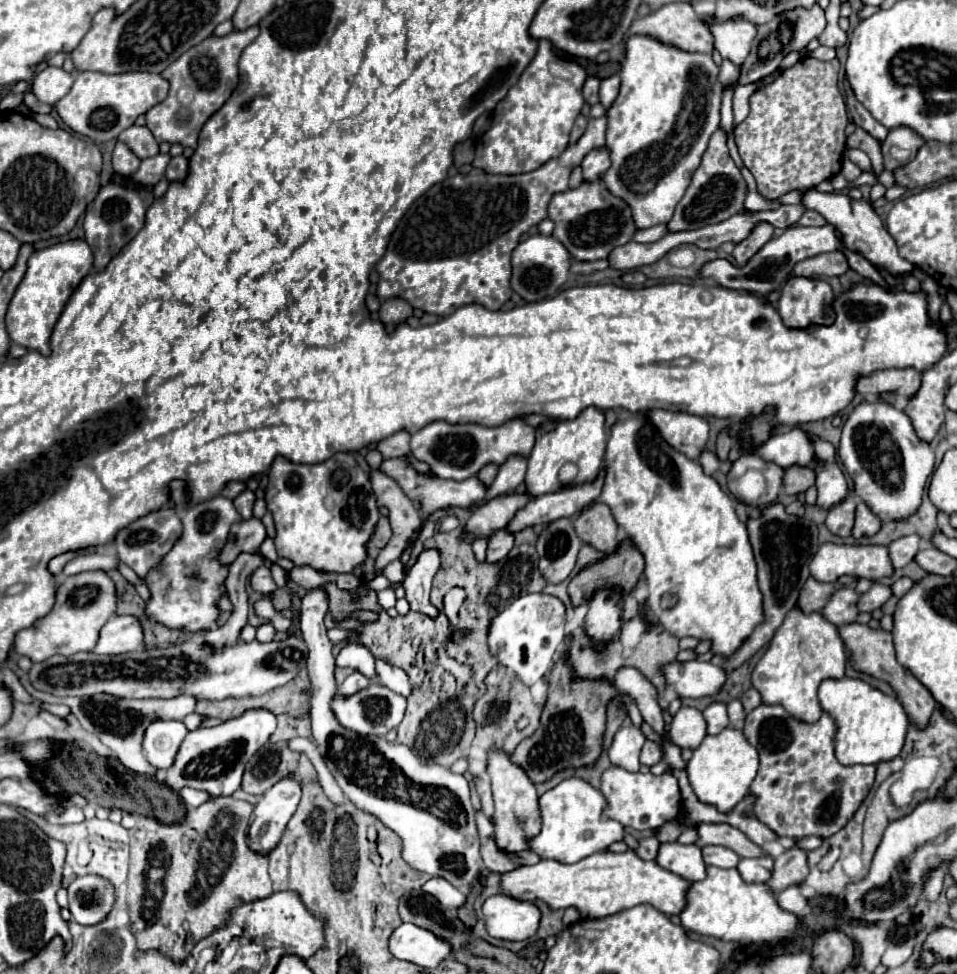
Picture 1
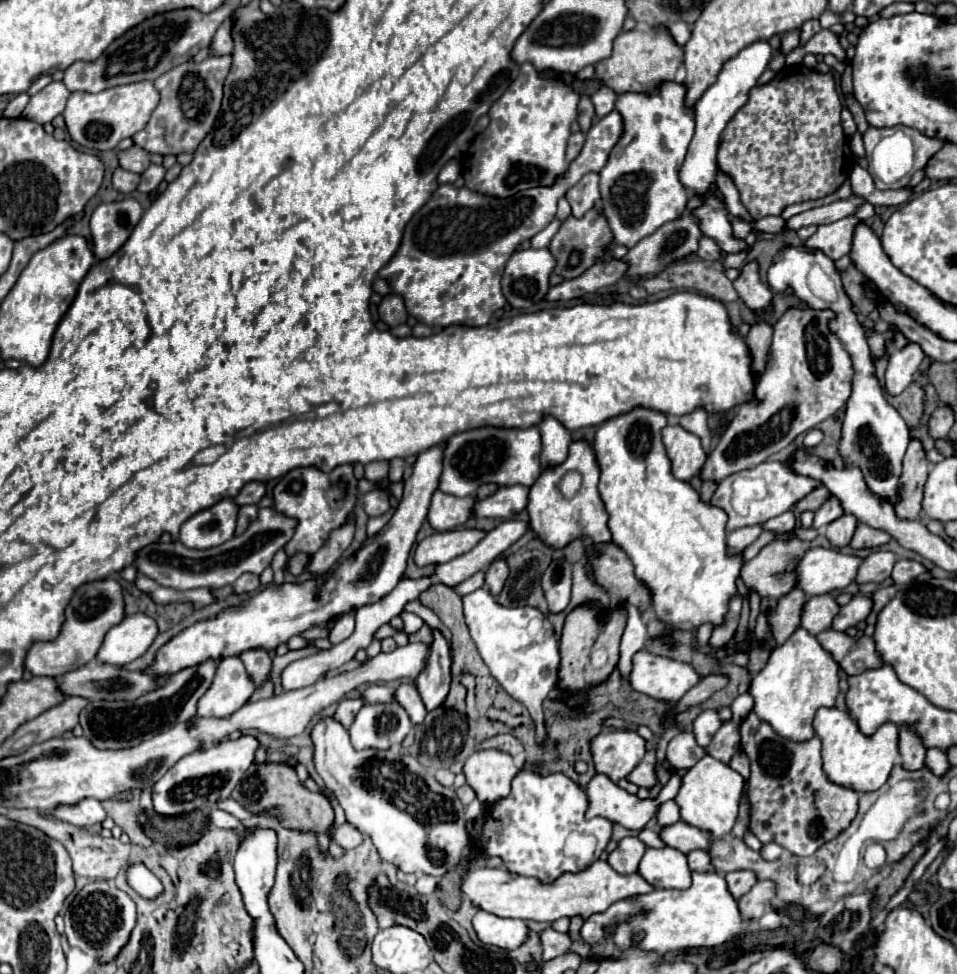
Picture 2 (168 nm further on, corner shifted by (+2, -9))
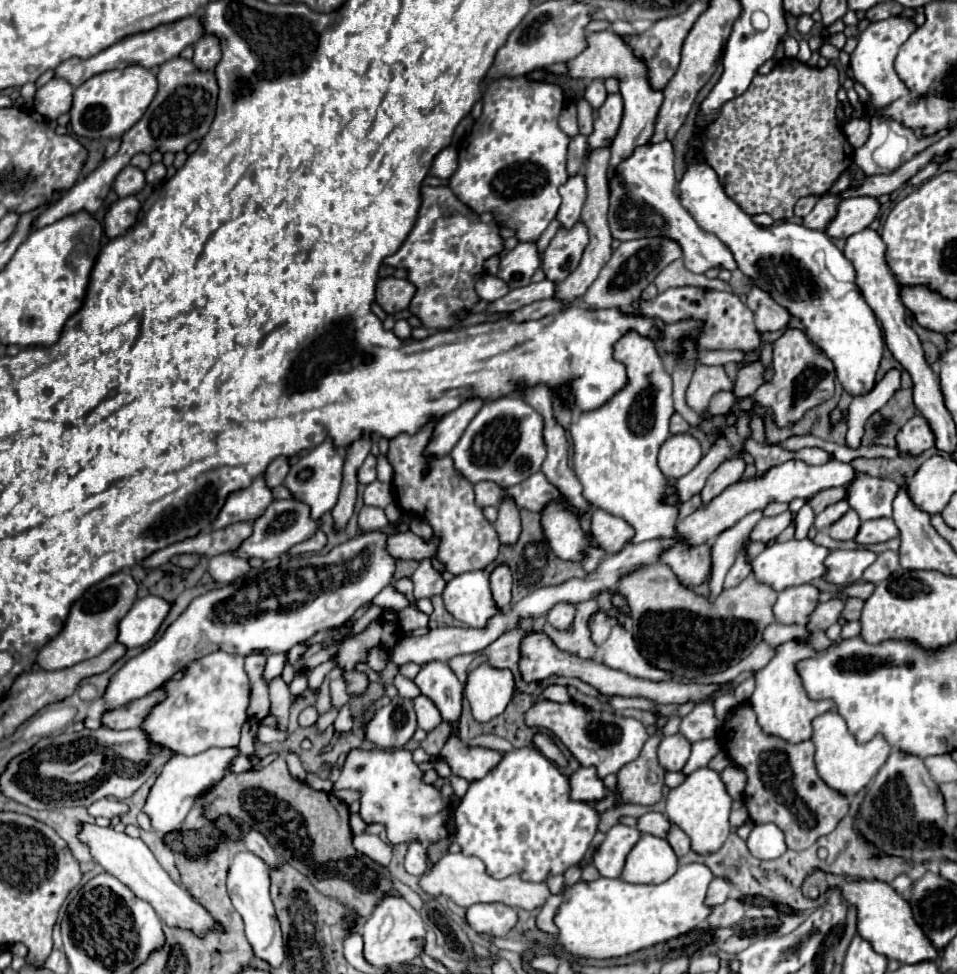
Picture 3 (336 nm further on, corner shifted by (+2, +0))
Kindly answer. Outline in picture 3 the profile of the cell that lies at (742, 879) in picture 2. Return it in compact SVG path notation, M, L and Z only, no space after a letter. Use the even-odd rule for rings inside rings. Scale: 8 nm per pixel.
M714 878L708 886L708 894L706 894L706 906L718 906L722 904L728 896L732 894L732 884L726 882L724 878Z

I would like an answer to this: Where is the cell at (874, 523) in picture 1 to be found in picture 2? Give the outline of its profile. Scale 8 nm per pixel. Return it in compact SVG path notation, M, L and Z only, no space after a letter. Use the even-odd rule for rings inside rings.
M858 523L856 527L856 533L852 537L852 543L850 547L852 549L864 549L864 547L880 547L884 543L888 543L892 537L886 533L886 531L880 531L880 529L874 529L874 527L868 527L864 523Z

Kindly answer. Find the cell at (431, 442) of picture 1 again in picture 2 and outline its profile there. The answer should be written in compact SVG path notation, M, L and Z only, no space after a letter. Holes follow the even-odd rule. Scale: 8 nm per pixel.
M480 427L474 431L462 431L444 441L442 475L438 489L454 497L466 497L474 495L482 483L530 487L538 475L540 475L540 433L536 427L528 429Z

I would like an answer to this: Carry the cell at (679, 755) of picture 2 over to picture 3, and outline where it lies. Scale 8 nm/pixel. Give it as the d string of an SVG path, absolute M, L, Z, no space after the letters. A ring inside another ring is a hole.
M682 734L662 738L658 746L658 762L666 772L680 772L690 758L690 742Z

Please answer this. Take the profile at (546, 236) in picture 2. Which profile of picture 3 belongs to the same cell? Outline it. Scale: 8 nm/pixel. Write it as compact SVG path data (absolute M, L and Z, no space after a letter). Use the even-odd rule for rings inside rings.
M524 76L500 78L486 86L482 104L482 116L474 122L470 138L466 138L460 146L458 168L450 176L448 186L472 212L490 212L498 226L512 228L520 242L538 242L558 212L558 188L568 180L566 148L570 138L558 128L558 114L564 106L564 92L554 84L530 82Z

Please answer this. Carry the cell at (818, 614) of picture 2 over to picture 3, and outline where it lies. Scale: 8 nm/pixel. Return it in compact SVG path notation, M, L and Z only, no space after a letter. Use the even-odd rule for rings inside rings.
M800 584L778 592L772 612L778 624L804 624L816 606L818 588L812 584Z

